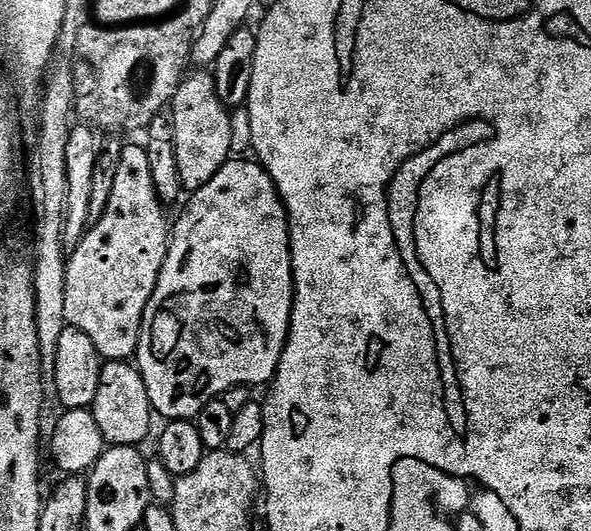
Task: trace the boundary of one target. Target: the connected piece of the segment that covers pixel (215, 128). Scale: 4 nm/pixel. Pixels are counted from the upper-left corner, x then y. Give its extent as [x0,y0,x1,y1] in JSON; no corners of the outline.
[171,69,234,193]

